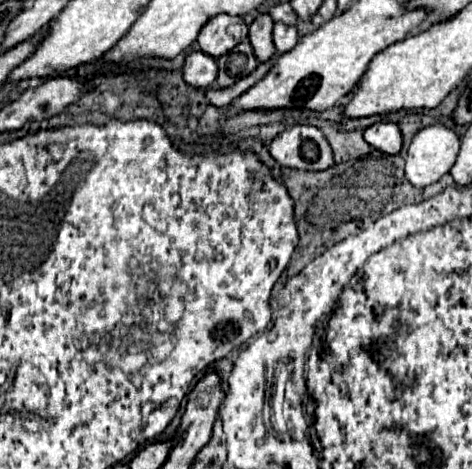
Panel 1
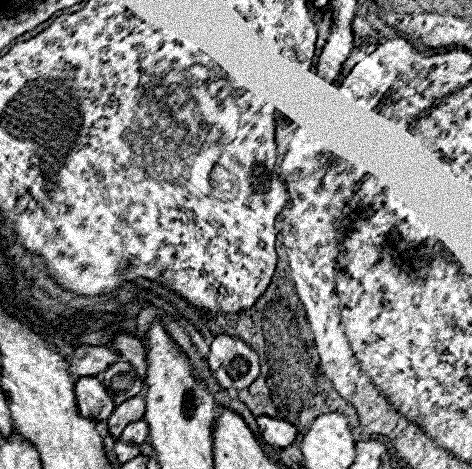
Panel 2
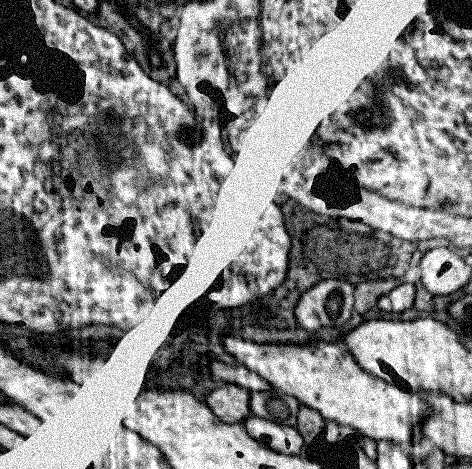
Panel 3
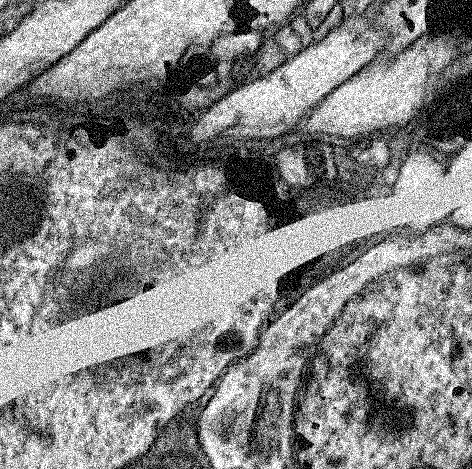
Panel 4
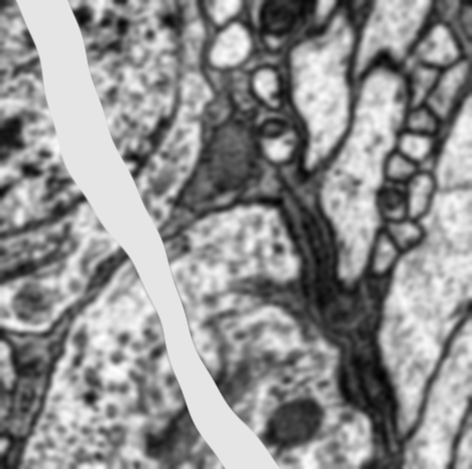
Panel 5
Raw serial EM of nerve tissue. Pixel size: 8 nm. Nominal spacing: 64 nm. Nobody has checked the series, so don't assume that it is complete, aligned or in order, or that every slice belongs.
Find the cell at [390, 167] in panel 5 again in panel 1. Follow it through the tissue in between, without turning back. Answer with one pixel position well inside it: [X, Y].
[262, 37]

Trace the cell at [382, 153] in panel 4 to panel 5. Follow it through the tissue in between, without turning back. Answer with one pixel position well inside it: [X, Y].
[264, 82]

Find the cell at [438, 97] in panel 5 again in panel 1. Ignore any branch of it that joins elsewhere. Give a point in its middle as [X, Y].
[305, 4]

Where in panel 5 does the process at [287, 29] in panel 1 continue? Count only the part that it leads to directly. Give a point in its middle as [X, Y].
[416, 145]

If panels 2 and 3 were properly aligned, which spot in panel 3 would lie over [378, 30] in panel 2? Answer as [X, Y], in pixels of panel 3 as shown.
[169, 9]

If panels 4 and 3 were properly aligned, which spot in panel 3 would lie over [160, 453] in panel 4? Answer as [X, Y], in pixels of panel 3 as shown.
[128, 30]

